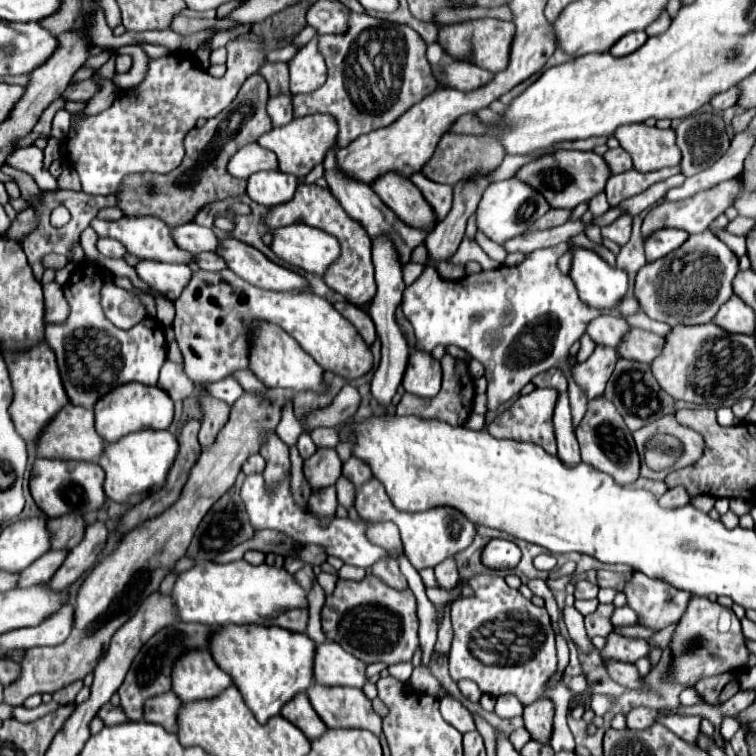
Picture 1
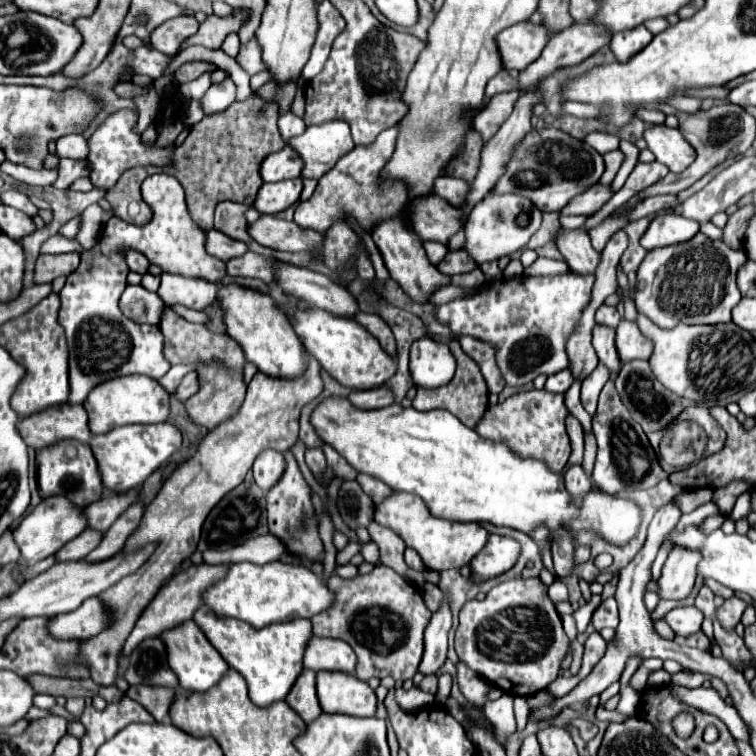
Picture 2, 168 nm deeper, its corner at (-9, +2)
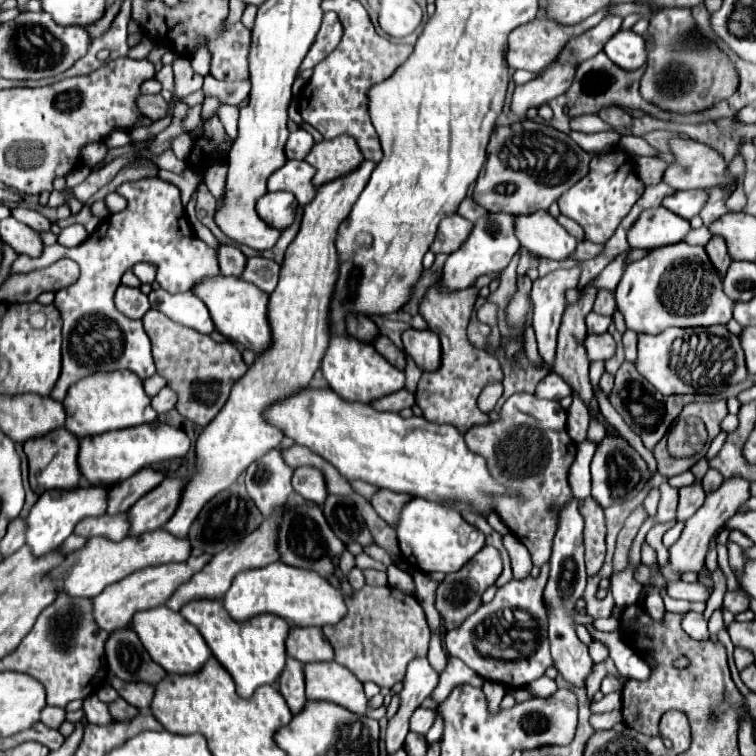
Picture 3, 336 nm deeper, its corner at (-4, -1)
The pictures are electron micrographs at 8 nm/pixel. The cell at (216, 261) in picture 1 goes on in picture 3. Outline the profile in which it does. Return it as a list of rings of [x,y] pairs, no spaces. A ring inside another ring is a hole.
[[[250,258],[248,266],[242,274],[242,280],[248,280],[248,282],[256,284],[260,290],[270,294],[278,284],[278,274],[280,274],[280,266],[274,260]]]

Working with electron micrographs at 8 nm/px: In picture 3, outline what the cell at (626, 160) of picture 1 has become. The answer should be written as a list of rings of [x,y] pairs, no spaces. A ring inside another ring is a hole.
[[[640,158],[640,172],[644,172],[644,184],[650,186],[654,182],[662,182],[662,170],[666,170],[666,162],[660,158]]]

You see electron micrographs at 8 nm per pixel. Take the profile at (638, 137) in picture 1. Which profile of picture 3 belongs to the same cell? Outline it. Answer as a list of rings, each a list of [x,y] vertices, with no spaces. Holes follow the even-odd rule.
[[[672,138],[670,150],[676,158],[674,166],[668,166],[664,174],[664,182],[674,190],[692,190],[692,188],[714,188],[734,186],[730,180],[726,162],[722,154],[712,150],[710,146],[696,142],[692,138]]]

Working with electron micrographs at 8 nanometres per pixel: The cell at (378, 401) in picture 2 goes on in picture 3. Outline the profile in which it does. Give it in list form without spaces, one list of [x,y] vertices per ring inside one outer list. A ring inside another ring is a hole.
[[[400,390],[400,392],[394,392],[390,396],[384,396],[384,398],[376,400],[376,402],[372,402],[372,408],[388,410],[388,412],[400,412],[400,410],[412,408],[412,406],[416,406],[416,398],[408,390]]]

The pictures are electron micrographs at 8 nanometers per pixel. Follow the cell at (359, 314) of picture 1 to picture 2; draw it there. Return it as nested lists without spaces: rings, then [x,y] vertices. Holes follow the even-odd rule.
[[[359,311],[359,313],[355,313],[353,319],[355,319],[357,323],[361,323],[361,325],[379,341],[379,345],[381,345],[391,357],[395,357],[395,339],[393,339],[393,333],[391,333],[389,325],[387,325],[379,315],[371,315],[371,313]]]

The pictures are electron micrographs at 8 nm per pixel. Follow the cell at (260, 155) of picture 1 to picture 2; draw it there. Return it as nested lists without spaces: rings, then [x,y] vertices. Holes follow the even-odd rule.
[[[285,145],[281,151],[275,151],[273,155],[267,155],[261,163],[261,179],[263,181],[283,181],[283,179],[295,179],[299,177],[303,167],[301,157]]]

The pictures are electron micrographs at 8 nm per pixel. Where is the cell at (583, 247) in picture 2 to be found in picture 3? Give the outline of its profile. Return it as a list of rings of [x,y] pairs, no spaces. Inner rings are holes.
[[[538,210],[538,214],[516,216],[514,234],[518,234],[520,246],[536,256],[550,260],[566,260],[574,248],[576,238],[570,236],[548,210]]]

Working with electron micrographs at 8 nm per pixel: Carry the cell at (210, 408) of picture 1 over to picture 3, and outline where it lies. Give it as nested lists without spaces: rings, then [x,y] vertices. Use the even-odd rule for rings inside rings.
[[[148,310],[142,322],[152,342],[156,370],[178,394],[176,410],[194,424],[206,426],[226,404],[232,384],[246,374],[246,364],[240,350],[232,342],[214,342],[210,336],[176,324],[158,310]]]

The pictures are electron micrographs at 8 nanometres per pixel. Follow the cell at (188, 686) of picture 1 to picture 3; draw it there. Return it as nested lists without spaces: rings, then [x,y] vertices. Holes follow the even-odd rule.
[[[156,606],[154,610],[142,610],[130,620],[130,628],[138,634],[140,642],[146,646],[150,658],[158,662],[166,672],[176,674],[194,674],[198,672],[206,660],[212,656],[210,648],[206,646],[202,634],[180,614],[166,610],[166,606]]]

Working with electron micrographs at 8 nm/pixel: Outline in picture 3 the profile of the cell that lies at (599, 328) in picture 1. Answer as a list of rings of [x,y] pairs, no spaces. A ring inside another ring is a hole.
[[[598,290],[596,302],[594,302],[594,312],[598,312],[598,314],[606,314],[606,316],[612,316],[614,310],[616,310],[614,292],[612,292],[612,290]]]

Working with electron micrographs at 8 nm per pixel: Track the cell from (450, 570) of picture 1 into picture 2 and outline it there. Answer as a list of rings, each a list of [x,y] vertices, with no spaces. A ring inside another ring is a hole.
[[[445,593],[439,609],[433,613],[431,623],[425,629],[425,653],[423,661],[419,665],[419,671],[423,675],[439,673],[447,659],[447,633],[451,629],[451,609],[449,609],[449,597]]]

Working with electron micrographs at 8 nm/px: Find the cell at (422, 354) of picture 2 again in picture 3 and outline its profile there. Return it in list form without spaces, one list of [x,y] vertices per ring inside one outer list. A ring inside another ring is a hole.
[[[408,328],[402,332],[402,344],[404,352],[426,372],[440,366],[440,340],[432,330]]]

